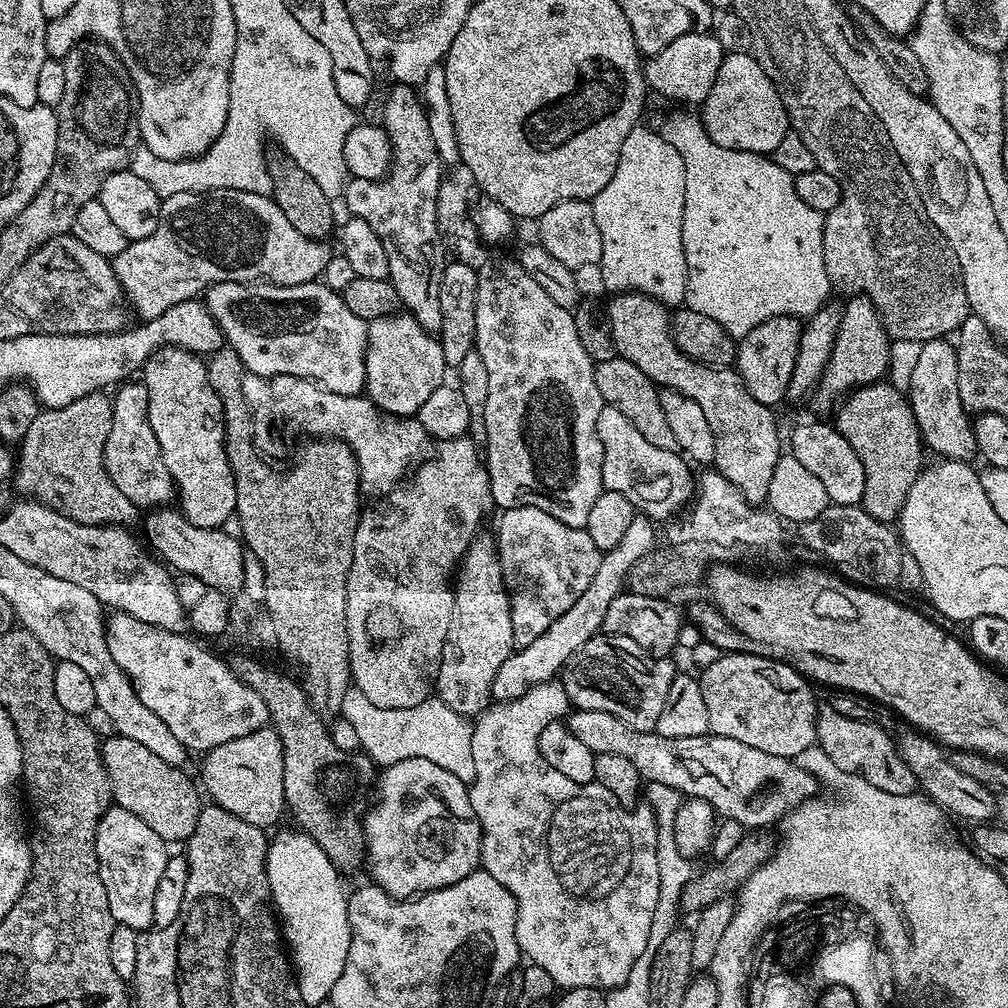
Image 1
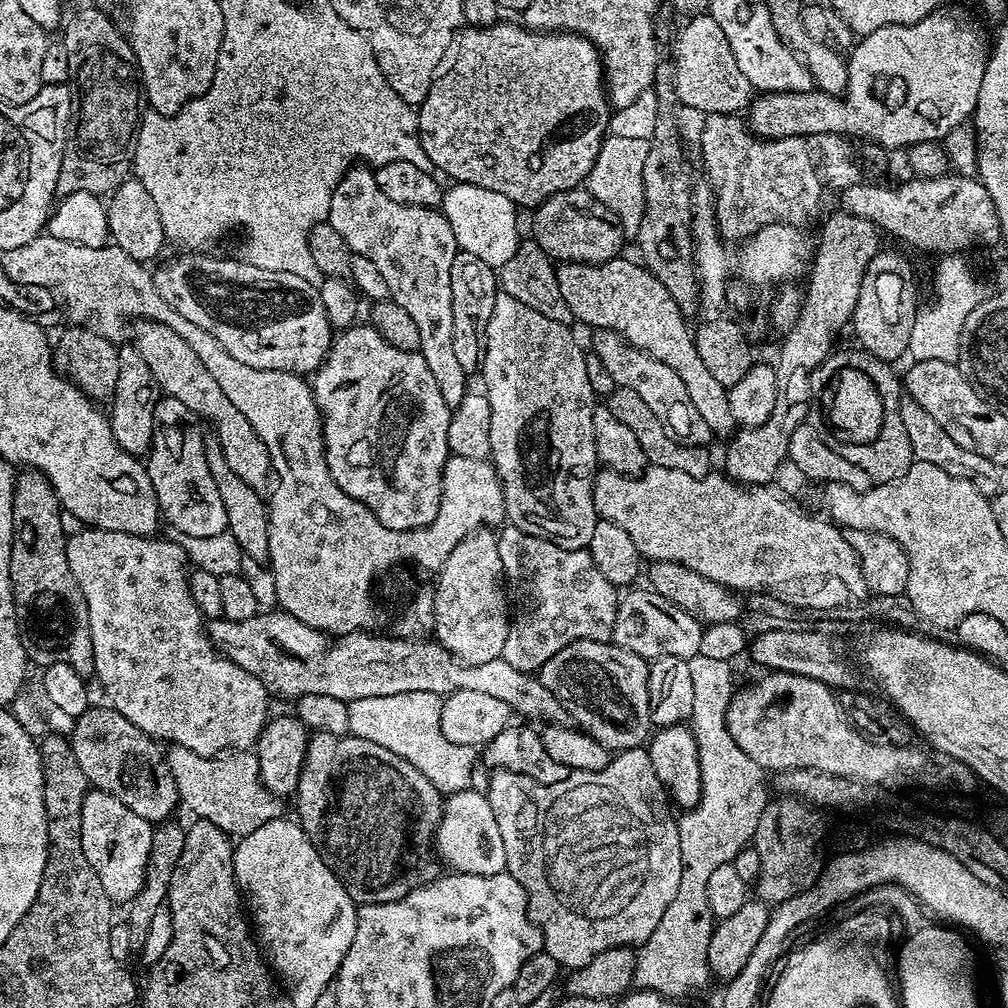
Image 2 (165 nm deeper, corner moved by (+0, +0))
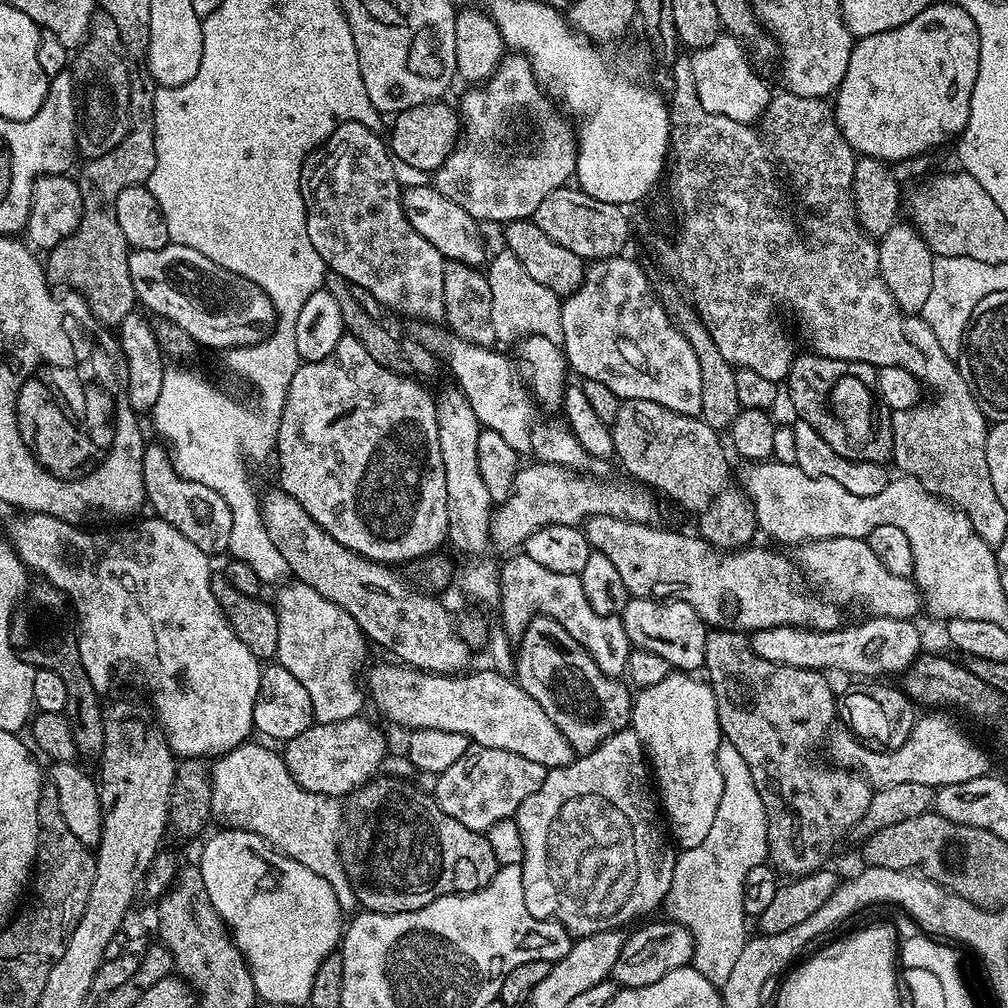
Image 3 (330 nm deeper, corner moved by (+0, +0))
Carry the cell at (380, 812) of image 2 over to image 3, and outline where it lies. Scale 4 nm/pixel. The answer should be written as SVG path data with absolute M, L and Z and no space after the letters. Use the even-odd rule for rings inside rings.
M385 774L367 780L361 788L348 793L342 804L342 835L340 861L363 911L402 914L422 910L443 896L455 892L473 892L494 878L498 861L493 841L485 833L475 832L462 822L454 822L450 814L442 814L435 795L419 792L412 784L391 780Z

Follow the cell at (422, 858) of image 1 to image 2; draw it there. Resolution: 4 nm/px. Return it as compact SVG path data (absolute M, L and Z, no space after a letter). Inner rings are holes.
M465 790L463 792L453 792L443 801L442 811L440 814L440 827L437 828L434 837L434 851L443 867L451 870L453 873L465 872L466 874L474 874L481 872L491 874L497 871L498 864L492 861L492 856L488 852L484 852L479 856L476 853L476 839L479 836L490 836L490 838L498 837L498 818L494 818L494 810L490 810L490 802L487 795L483 791Z

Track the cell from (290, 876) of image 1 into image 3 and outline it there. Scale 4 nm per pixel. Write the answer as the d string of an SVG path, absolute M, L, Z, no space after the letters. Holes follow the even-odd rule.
M237 828L216 831L220 832L214 833L200 852L198 867L214 910L218 910L248 966L257 997L268 1004L307 1005L318 966L337 951L342 939L342 913L334 890L314 870L283 856L258 834Z

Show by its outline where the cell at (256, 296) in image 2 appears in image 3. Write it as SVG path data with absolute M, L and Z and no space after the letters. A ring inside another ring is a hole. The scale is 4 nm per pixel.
M170 242L162 250L132 250L128 265L137 301L161 321L181 328L199 347L227 350L259 344L273 327L272 299L257 284L227 272L190 246Z

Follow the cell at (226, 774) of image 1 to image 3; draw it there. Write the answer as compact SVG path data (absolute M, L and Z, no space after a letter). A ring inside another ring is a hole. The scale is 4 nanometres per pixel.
M358 715L342 722L314 722L306 730L302 730L302 734L283 745L284 761L298 786L318 794L344 798L381 771L380 763L384 760L388 744L384 741L383 734L364 719L363 715Z

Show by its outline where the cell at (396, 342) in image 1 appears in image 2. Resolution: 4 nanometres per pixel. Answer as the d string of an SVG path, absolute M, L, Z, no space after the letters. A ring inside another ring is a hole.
M349 326L333 339L331 348L328 349L328 356L320 363L314 375L311 377L312 393L316 399L316 404L320 407L322 423L324 425L324 457L326 466L334 478L334 482L350 498L362 502L386 526L395 532L412 532L416 528L426 528L434 522L434 518L440 509L440 499L442 498L442 470L445 462L448 461L448 439L446 430L452 417L448 403L442 398L442 390L438 390L438 382L434 382L434 374L430 374L430 366L426 366L426 358L421 356L419 351L407 352L398 350L398 346L390 346L375 328L365 326L356 328Z

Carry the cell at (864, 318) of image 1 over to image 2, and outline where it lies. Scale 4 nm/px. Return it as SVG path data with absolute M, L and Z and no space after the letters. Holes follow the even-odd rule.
M882 250L868 263L850 321L863 351L889 362L896 362L900 355L907 353L918 311L915 280L911 262L900 252Z

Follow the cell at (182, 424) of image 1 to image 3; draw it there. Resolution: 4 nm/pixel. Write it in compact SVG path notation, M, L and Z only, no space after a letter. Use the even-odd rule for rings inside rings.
M149 443L144 450L142 474L144 475L144 495L157 517L165 520L174 530L178 530L198 550L209 554L229 551L232 543L232 504L223 500L210 486L190 482L172 469L172 458L163 443Z

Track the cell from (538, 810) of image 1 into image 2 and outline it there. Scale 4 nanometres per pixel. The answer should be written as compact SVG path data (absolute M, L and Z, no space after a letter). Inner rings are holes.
M647 747L628 748L617 752L606 767L597 772L572 772L562 782L543 784L534 782L526 774L496 770L491 773L486 787L486 795L490 802L490 810L494 810L494 818L498 818L498 843L504 851L503 867L526 890L528 895L528 916L540 929L544 939L543 951L550 954L560 964L561 969L571 970L586 966L590 958L602 954L611 948L627 948L640 946L654 933L654 928L662 919L667 906L670 905L678 891L678 882L682 877L682 853L679 849L679 826L670 797L664 790L658 774L654 774L654 766L648 757Z

